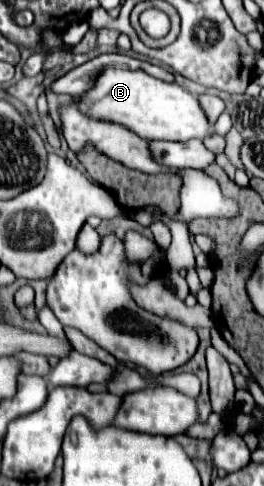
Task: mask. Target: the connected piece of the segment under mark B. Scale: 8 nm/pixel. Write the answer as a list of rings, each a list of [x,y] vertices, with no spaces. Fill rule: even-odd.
[[[108,68],[100,74],[96,86],[78,98],[82,110],[90,116],[122,124],[144,140],[188,142],[192,138],[204,140],[214,134],[212,122],[192,92],[176,82],[162,82],[140,70]]]

